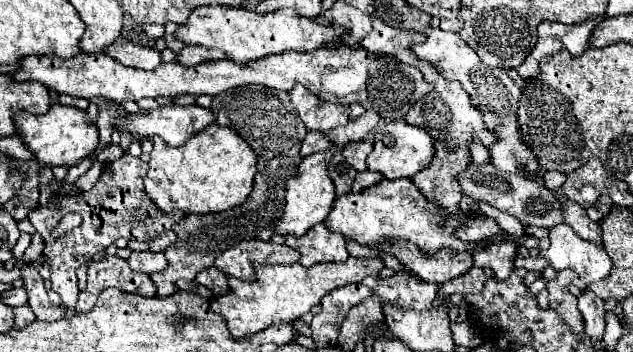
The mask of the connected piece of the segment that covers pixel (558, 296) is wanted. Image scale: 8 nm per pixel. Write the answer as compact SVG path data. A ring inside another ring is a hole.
M562 270L554 280L548 282L548 294L550 294L550 308L560 314L560 318L568 324L568 328L576 334L584 332L584 318L580 310L576 308L578 300L568 292L568 284L576 280L576 272Z

